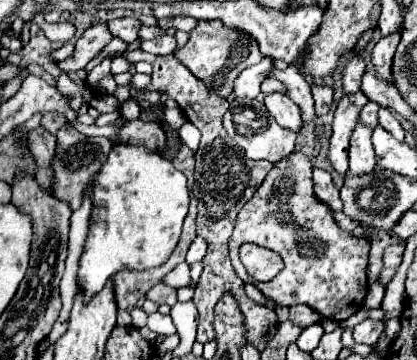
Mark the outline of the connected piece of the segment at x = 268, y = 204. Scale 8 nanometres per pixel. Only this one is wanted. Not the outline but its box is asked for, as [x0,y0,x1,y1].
[230,152,370,322]

